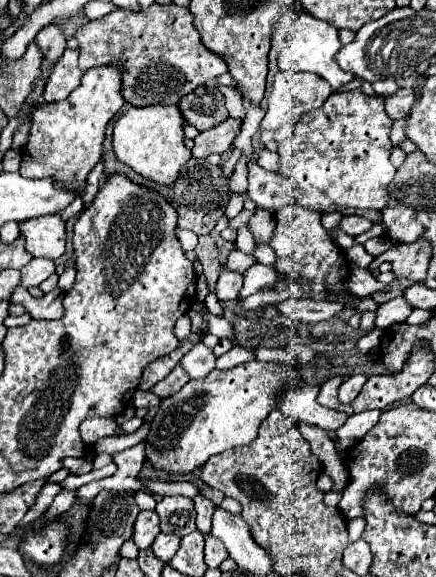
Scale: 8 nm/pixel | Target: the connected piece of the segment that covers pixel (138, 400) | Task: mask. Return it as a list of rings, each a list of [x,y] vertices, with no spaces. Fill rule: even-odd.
[[[137,390],[134,394],[131,404],[134,408],[147,407],[152,408],[160,403],[160,398],[151,391]]]

